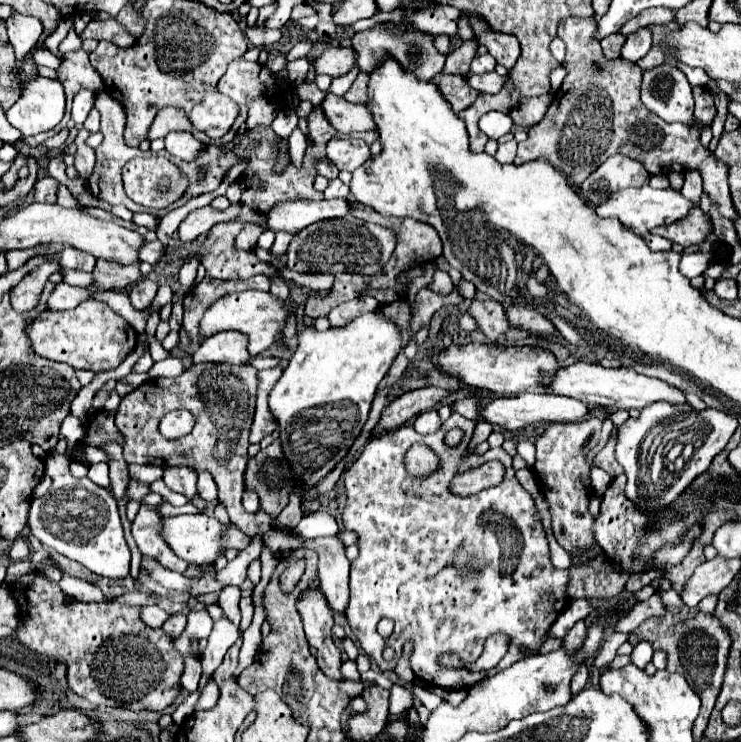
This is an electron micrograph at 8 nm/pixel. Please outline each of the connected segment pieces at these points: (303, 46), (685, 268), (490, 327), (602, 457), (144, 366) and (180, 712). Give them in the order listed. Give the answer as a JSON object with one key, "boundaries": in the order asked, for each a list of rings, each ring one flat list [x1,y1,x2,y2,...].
{"boundaries":[[[303,40,297,43,288,54,286,54,287,60,294,60,302,57,302,55,310,50,312,44,308,40]],[[686,252,682,254,680,258,680,272,686,276,686,278,694,278,694,276,700,276,712,262,712,254,706,254,706,252]],[[474,300,468,308,468,314,476,320,478,328,492,340,492,342,498,342,504,334,504,330,508,330,508,324,506,324,506,316,504,316,504,308,500,302,496,300,486,300,486,302,480,302,480,300]],[[612,436,612,440,608,440,608,444,594,458,596,466,602,468,612,477,616,477,624,472,622,466,618,464,618,460,614,458,614,444,616,444,616,438]],[[147,351,144,353,138,362,133,366,132,373,147,373,149,369,153,366,154,361,150,355,150,352]],[[196,690,196,692,192,692,190,696,184,698,184,704,180,704,178,710,176,710,174,716,172,716,176,724,182,724,188,716,192,716,192,712,194,712,194,704,198,702,198,696,200,696,200,690]]]}

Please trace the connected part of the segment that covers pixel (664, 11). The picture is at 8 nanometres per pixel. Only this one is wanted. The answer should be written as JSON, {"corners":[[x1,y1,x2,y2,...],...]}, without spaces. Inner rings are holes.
{"corners":[[650,8,640,12,638,16,630,18,624,26,622,26,622,34,628,36,640,28,650,28,650,26,666,26,674,20,674,12,670,8]]}

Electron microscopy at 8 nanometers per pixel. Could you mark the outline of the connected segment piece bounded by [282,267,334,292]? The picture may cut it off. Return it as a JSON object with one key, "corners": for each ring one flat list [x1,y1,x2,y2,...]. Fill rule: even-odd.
{"corners":[[287,267,282,270,284,278,288,280,294,280,298,286,302,288,308,288,308,290,330,290,332,288,332,282,334,282,334,276,332,274,312,274,312,272,292,272]]}

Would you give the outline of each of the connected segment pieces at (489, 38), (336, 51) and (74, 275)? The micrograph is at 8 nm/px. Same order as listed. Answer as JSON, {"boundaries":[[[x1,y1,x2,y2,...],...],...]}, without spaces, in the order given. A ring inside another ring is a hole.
{"boundaries":[[[468,16,468,18,472,22,472,26,474,26,474,34,480,38,480,44,484,44,488,48,488,52,496,58,498,64,512,70,516,60,520,58,520,44,518,44,516,36,492,32,488,28,488,24,478,20,476,16]],[[330,46,328,50,324,50,318,58,316,58,316,64,314,64,314,70,316,74,328,74,330,78,336,78,336,76,344,76,352,70,356,62,356,52,354,48,334,48]],[[62,270,64,272,64,282,70,286,80,286,80,288,90,288,94,286,94,276,82,270]]]}

